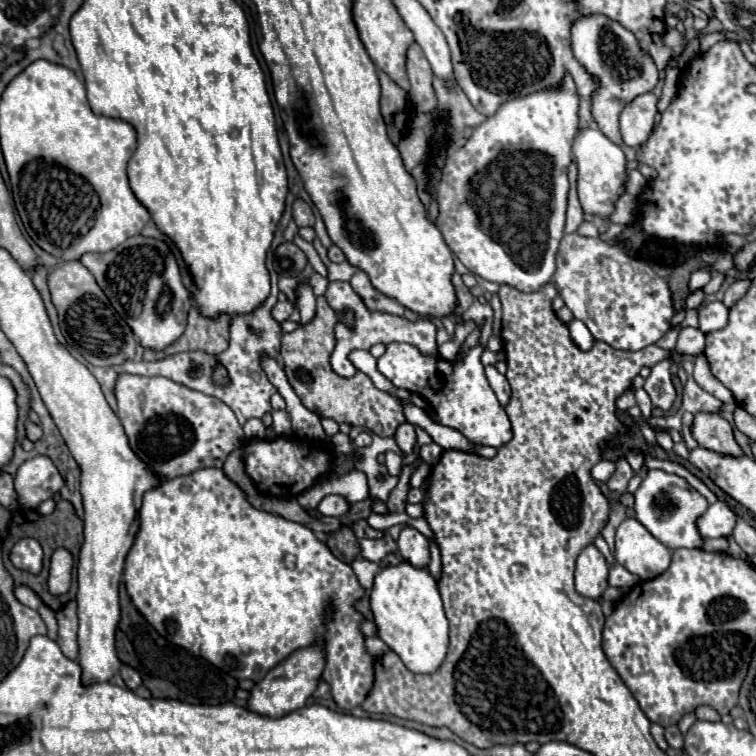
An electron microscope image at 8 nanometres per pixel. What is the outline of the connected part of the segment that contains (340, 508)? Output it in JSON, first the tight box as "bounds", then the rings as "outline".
{"bounds":[318,494,350,518],"outline":[[[332,494],[332,496],[326,496],[320,504],[318,504],[318,510],[320,514],[324,516],[334,516],[334,518],[340,518],[344,516],[348,510],[350,510],[350,502],[340,496],[340,494]]]}

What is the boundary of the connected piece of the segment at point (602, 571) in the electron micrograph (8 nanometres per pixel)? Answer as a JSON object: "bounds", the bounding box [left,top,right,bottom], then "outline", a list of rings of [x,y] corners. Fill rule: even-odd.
{"bounds":[576,544,608,600],"outline":[[[588,544],[582,548],[576,560],[576,590],[584,598],[594,598],[600,600],[604,588],[608,588],[608,562],[602,556],[602,552],[594,546]]]}

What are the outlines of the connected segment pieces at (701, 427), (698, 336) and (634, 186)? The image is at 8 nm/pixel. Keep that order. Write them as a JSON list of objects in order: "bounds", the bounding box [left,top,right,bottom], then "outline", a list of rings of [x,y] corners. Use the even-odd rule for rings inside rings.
[{"bounds":[692,414,742,456],"outline":[[[696,414],[694,424],[692,424],[692,436],[698,440],[702,448],[720,452],[720,454],[730,454],[730,456],[740,456],[742,450],[734,440],[732,434],[732,424],[724,420],[720,414]]]},{"bounds":[676,326,704,356],"outline":[[[684,326],[679,329],[679,340],[676,343],[676,352],[697,356],[704,350],[704,334],[698,328]]]},{"bounds":[626,170,646,194],"outline":[[[630,170],[628,172],[628,184],[626,184],[626,192],[628,194],[640,194],[646,188],[646,178],[638,172],[638,170]]]}]

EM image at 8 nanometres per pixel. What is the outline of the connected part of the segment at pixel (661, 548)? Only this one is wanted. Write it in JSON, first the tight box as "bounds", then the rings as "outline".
{"bounds":[616,518,672,580],"outline":[[[628,518],[616,530],[616,562],[640,580],[652,580],[668,570],[672,552],[636,518]]]}

